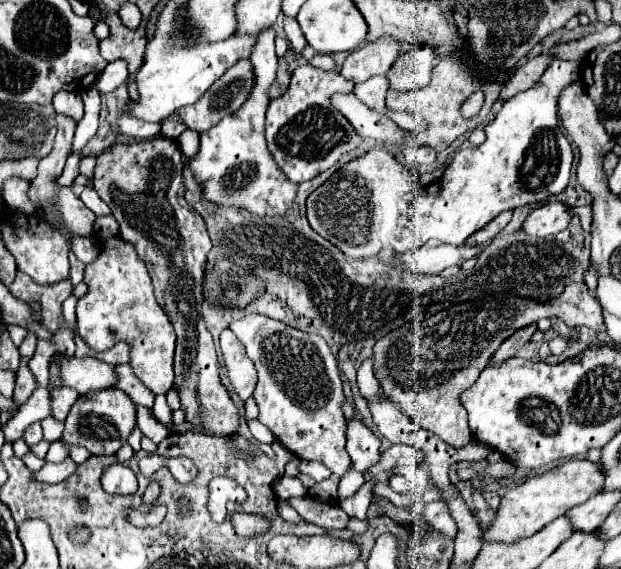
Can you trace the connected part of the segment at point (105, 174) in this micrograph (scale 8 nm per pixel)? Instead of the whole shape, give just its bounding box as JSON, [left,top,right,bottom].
[93,137,239,435]

